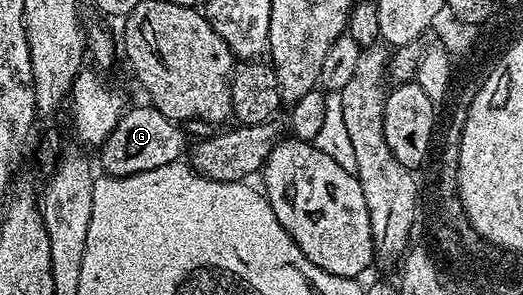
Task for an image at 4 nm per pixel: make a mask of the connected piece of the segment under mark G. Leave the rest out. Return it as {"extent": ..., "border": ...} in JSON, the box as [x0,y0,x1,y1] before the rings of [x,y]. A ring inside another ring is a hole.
{"extent":[100,103,187,177],"border":[[[143,103],[127,108],[116,123],[116,127],[108,135],[108,139],[100,146],[102,165],[112,177],[127,177],[140,171],[156,171],[156,167],[171,165],[174,161],[182,161],[187,152],[186,133],[181,124],[169,121],[154,106]]]}

